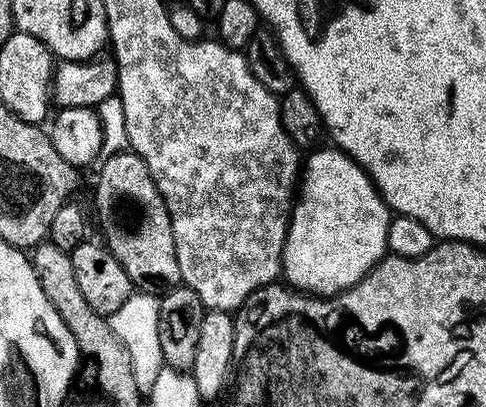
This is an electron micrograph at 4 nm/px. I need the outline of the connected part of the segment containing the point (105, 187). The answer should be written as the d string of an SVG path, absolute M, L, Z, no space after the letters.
M123 152L116 153L113 157L105 156L99 162L96 205L100 208L100 229L104 232L102 241L114 259L126 267L126 275L130 275L137 290L160 295L181 284L170 211L144 160L137 153Z

